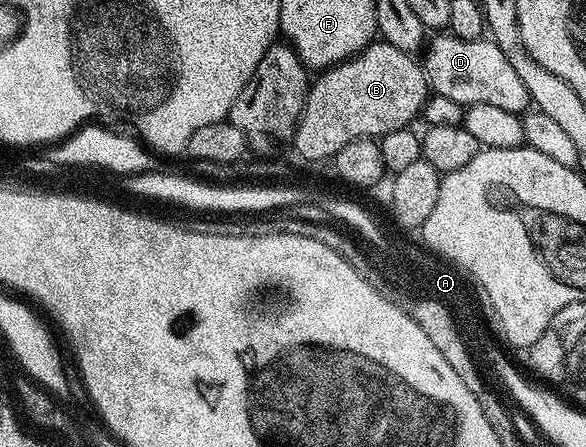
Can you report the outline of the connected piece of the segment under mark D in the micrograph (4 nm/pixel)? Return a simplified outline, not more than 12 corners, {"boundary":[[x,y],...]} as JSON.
{"boundary":[[495,41],[427,42],[432,93],[517,115],[528,92]]}

